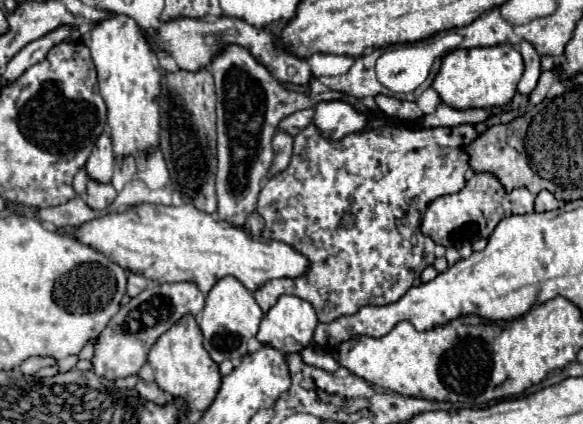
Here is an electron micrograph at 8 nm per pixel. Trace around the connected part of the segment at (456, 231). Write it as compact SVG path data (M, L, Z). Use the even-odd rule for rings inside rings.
M474 173L462 191L434 199L422 215L420 229L444 247L460 247L462 243L474 243L480 237L490 237L494 227L506 215L522 215L534 211L534 195L528 189L514 189L506 193L500 181L490 173Z

